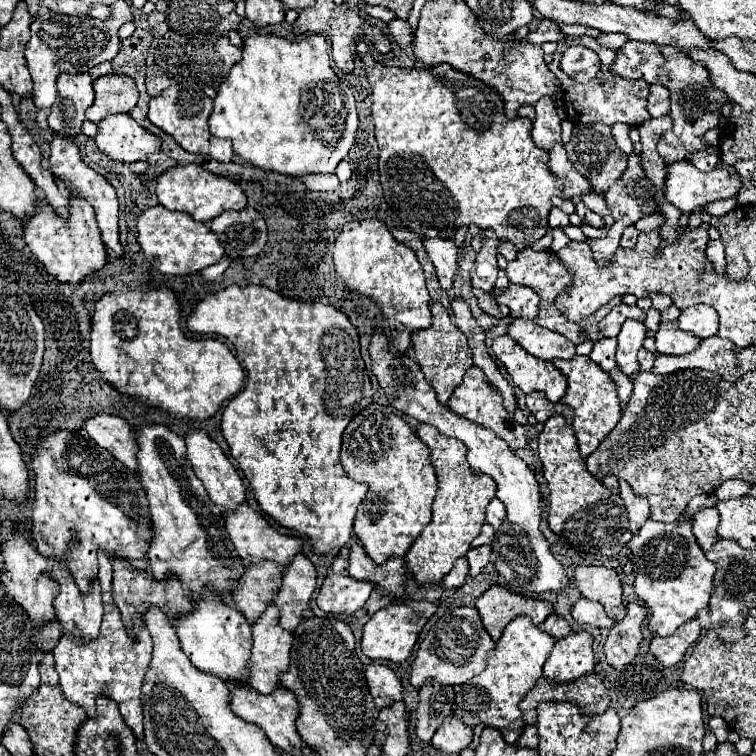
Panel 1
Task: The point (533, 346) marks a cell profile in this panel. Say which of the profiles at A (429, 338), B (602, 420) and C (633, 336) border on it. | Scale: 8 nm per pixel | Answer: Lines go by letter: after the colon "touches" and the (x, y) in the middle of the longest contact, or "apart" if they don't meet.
A: apart
B: touches (564, 358)
C: apart

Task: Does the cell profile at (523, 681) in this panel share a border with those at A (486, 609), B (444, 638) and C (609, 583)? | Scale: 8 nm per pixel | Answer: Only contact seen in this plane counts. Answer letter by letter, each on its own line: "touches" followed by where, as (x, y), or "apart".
A: touches (514, 618)
B: touches (482, 670)
C: apart

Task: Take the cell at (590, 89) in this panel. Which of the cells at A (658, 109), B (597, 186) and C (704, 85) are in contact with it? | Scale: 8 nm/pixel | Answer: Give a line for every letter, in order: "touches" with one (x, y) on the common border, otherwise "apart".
A: touches (646, 102)
B: touches (593, 122)
C: touches (622, 76)

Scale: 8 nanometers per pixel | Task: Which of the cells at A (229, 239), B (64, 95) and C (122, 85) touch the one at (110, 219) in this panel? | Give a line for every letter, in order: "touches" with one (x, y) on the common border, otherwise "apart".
A: apart
B: touches (65, 136)
C: apart

